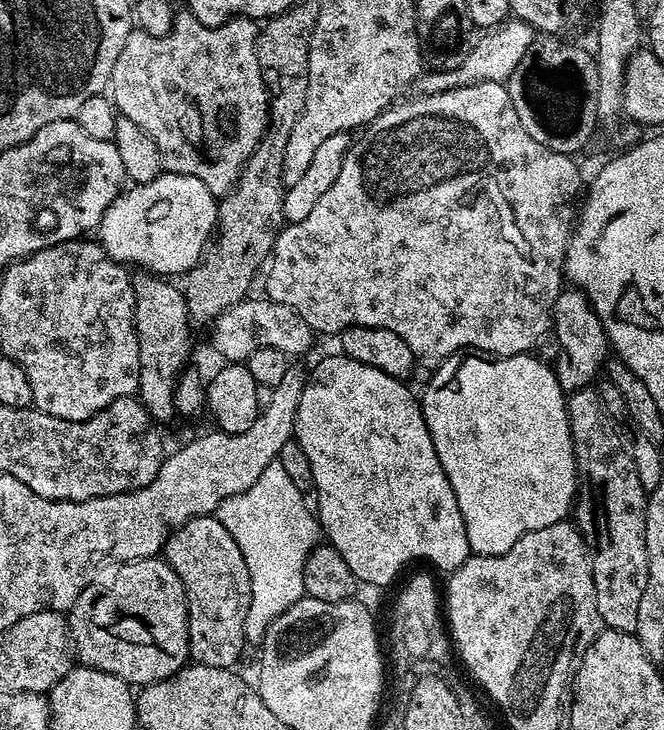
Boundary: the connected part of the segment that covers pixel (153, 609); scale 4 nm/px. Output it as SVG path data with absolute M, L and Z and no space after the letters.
M162 558L121 564L117 572L120 573L109 584L93 582L89 588L84 588L82 594L78 594L78 598L72 603L72 607L67 609L66 619L75 659L83 667L114 674L133 686L168 680L190 660L186 590L178 574L174 574L172 567Z

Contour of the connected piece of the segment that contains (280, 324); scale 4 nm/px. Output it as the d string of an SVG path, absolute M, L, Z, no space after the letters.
M267 298L252 299L239 300L234 306L227 308L211 325L213 346L220 352L228 352L229 361L247 361L248 357L263 348L287 352L289 357L296 358L311 346L314 333L302 318L302 314L290 310L290 306L282 306Z

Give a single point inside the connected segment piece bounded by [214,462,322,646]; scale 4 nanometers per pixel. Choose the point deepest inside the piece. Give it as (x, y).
(276, 532)

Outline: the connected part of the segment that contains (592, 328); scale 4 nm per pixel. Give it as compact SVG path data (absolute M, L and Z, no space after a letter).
M569 287L561 291L552 311L554 335L558 342L558 354L554 361L554 371L565 394L571 394L579 388L589 387L597 379L596 371L605 367L610 356L608 335L593 310L588 297L579 288Z

